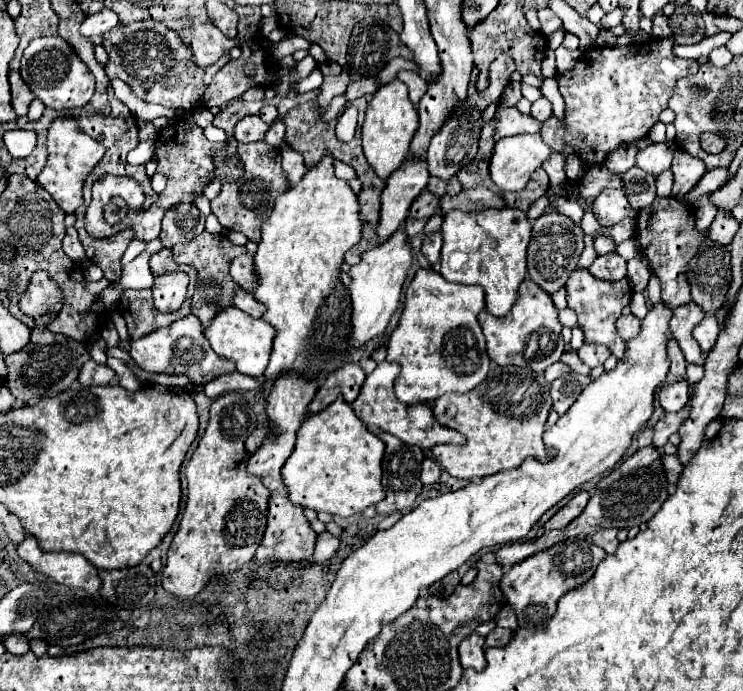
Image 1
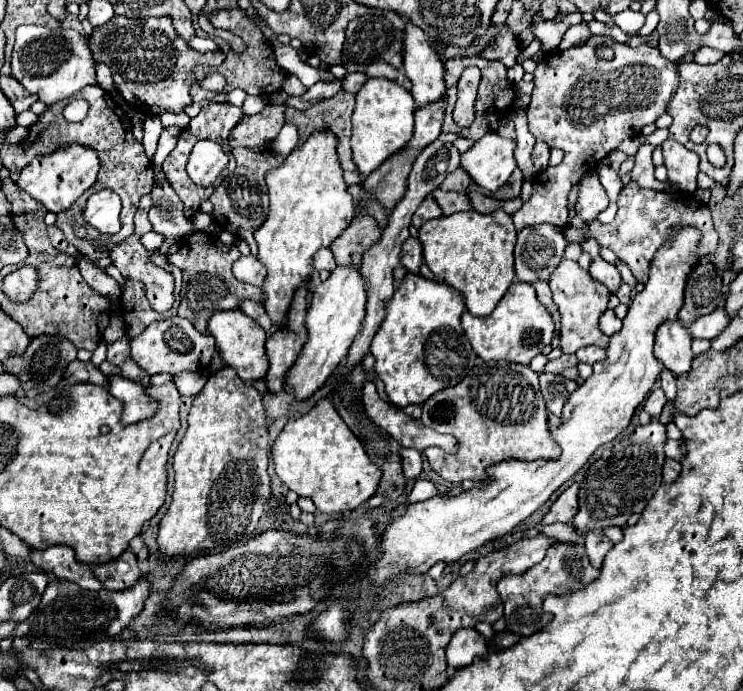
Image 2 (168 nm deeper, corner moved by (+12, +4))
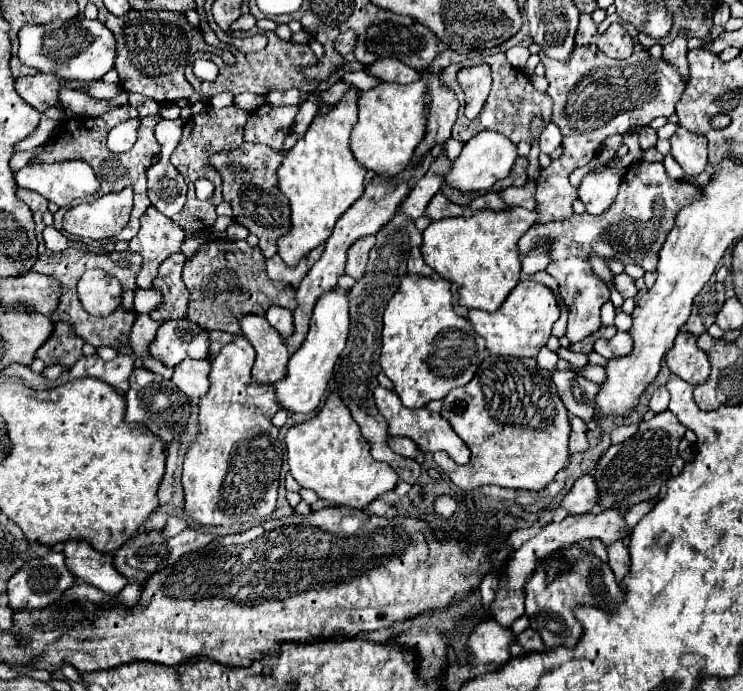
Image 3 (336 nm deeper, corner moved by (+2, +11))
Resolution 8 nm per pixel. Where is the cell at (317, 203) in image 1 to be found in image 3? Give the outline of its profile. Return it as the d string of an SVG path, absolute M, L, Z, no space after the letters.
M350 90L328 114L318 114L308 132L294 144L294 148L290 148L278 168L278 186L280 192L290 200L290 230L288 234L278 238L278 254L282 256L282 260L292 268L296 266L304 256L308 256L316 246L320 246L322 242L328 240L328 236L334 230L336 220L340 218L340 214L344 214L358 198L362 198L364 194L364 174L366 168L360 166L350 150L350 134L356 126L358 120L358 108L356 108L356 90Z

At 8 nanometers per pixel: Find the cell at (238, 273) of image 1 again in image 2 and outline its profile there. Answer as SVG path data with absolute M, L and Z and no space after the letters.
M252 255L240 257L240 259L234 263L232 271L234 271L234 277L236 277L238 281L244 281L244 283L250 283L250 285L258 285L258 287L260 287L260 285L264 283L264 279L266 279L264 265L262 265L256 257L252 257Z

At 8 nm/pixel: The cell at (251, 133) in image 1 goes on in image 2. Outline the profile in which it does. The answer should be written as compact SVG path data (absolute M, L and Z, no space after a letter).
M266 105L252 117L242 117L228 137L230 147L262 147L276 139L284 125L284 105Z

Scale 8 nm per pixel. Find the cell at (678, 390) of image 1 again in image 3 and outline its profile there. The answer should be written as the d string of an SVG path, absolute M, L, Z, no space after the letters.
M660 386L660 388L656 388L654 390L654 394L652 394L652 398L650 398L650 410L652 412L662 412L662 410L666 410L668 408L668 402L670 402L670 392L666 390L666 386Z

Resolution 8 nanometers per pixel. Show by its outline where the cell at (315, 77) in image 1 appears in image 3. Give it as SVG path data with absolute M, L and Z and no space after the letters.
M220 92L216 96L210 98L210 104L214 108L224 108L224 106L232 106L234 104L234 94L232 92Z

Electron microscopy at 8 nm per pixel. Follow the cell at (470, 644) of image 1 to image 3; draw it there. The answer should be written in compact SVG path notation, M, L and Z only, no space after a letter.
M482 620L474 626L470 638L468 638L468 654L470 664L504 664L510 658L510 642L514 640L514 634L510 628L502 628L494 620Z

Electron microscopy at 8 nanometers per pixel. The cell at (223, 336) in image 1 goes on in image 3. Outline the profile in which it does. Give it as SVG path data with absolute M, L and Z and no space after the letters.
M246 314L240 318L242 336L254 346L256 350L256 364L252 368L254 382L274 384L286 374L286 364L290 358L288 348L284 346L280 334L268 324L264 316Z

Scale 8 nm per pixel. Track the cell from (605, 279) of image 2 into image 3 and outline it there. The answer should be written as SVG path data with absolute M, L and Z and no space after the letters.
M624 272L614 276L614 286L616 286L616 290L618 290L624 298L632 298L632 296L638 294L638 290L636 290L636 286L634 286L634 280L632 280L628 274L624 274Z

